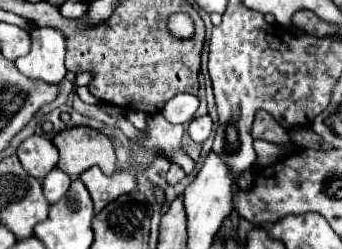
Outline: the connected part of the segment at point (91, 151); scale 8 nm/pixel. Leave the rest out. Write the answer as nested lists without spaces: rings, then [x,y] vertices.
[[[74,126],[58,132],[52,142],[60,152],[58,168],[72,180],[92,166],[100,166],[106,176],[112,176],[118,168],[110,138],[94,128]]]

